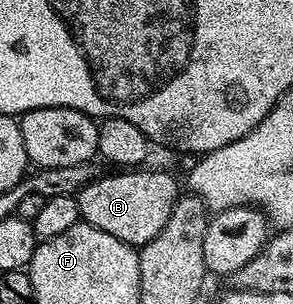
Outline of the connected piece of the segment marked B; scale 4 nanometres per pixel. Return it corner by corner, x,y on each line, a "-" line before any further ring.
136,167
130,171
111,171
111,174
96,177
93,183
89,183
77,195
79,198
79,216
86,224
113,235
113,239
121,239
126,245
142,247
149,243
157,235
161,235
161,227
173,215
173,207
179,202
181,190
179,185
167,173
159,169
147,169
148,167

